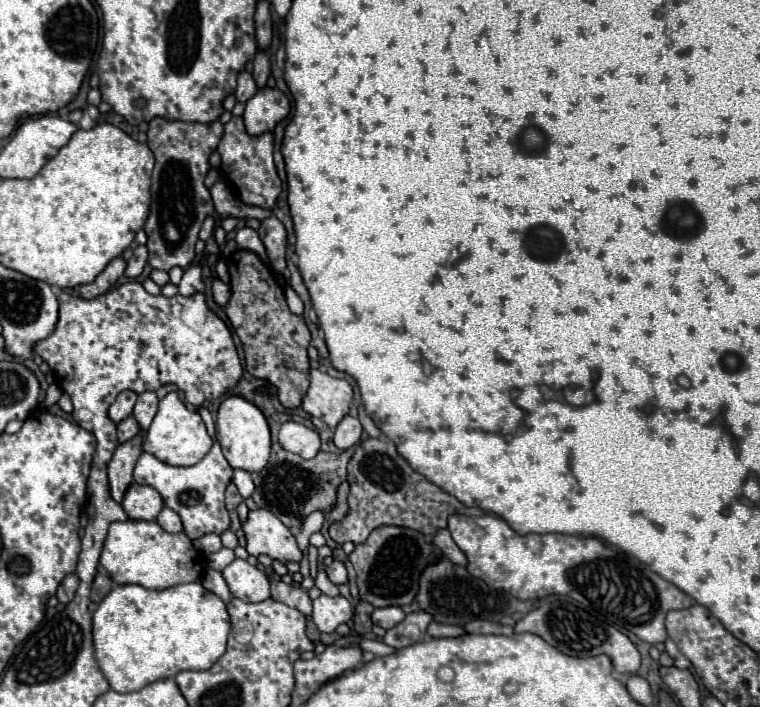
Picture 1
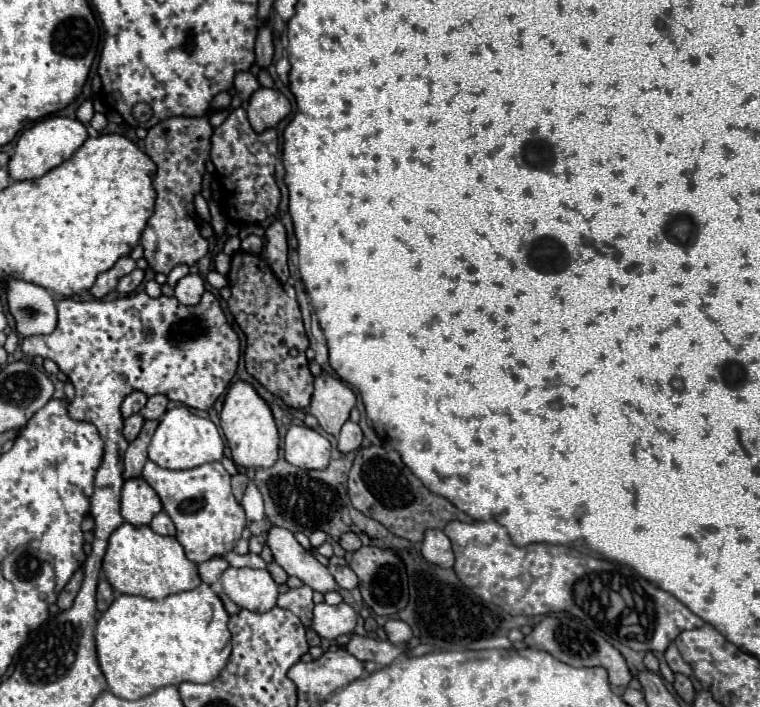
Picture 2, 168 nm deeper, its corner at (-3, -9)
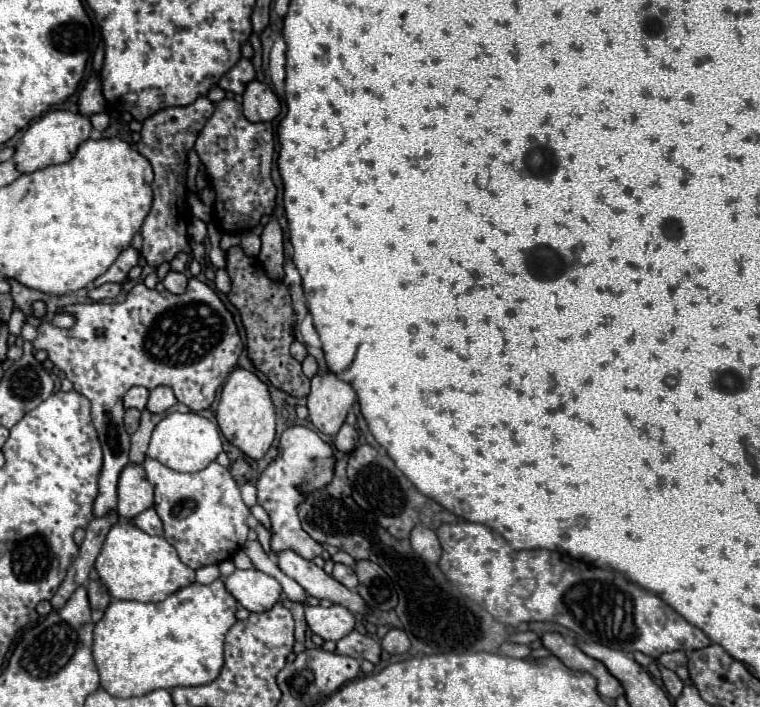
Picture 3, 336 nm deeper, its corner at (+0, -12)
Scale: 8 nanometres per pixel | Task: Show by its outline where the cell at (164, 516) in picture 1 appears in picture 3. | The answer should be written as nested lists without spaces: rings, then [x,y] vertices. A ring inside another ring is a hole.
[[[145,509],[141,515],[133,517],[131,523],[149,535],[163,535],[163,523],[159,515],[155,513],[155,509]]]

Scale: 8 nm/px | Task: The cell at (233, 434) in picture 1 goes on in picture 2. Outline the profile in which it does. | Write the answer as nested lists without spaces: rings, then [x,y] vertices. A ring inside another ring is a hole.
[[[236,382],[226,394],[224,408],[220,412],[220,426],[228,440],[232,460],[242,468],[272,468],[278,460],[278,430],[268,404],[258,396],[258,392],[246,384]]]

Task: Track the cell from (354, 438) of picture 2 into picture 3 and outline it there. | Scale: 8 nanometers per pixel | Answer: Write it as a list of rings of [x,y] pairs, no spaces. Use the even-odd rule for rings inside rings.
[[[345,423],[339,429],[339,433],[333,437],[333,443],[339,451],[353,451],[357,447],[357,431]]]

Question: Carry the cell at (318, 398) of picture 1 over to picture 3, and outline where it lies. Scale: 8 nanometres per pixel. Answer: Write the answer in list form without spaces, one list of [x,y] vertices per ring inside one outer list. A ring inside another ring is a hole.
[[[333,373],[315,375],[311,379],[311,393],[307,395],[307,409],[311,423],[325,435],[335,435],[345,423],[349,407],[355,403],[355,391],[349,383]]]

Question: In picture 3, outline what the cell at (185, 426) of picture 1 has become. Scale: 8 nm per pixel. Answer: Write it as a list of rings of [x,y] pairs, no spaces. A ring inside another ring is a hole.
[[[179,411],[169,413],[155,425],[147,449],[147,455],[151,459],[161,461],[163,465],[175,471],[201,471],[211,461],[215,461],[219,453],[221,453],[221,437],[217,425],[211,423],[207,417],[201,417],[199,413],[179,413]]]

